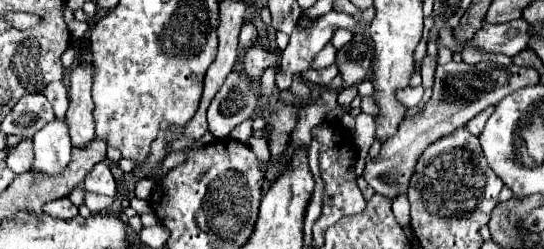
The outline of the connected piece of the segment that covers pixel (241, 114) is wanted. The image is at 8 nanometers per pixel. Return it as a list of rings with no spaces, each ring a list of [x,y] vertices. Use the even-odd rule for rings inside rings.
[[[232,72],[208,108],[208,132],[222,140],[234,126],[252,118],[258,104],[260,82],[250,82],[248,76]]]

